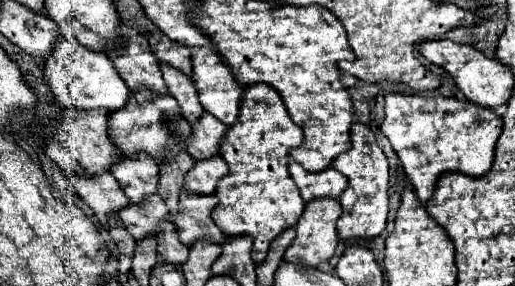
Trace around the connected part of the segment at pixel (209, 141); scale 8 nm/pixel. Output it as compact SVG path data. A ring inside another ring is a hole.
M210 113L200 115L200 119L192 125L190 139L188 139L188 153L194 159L210 159L218 155L218 145L226 133L226 125L218 123Z

